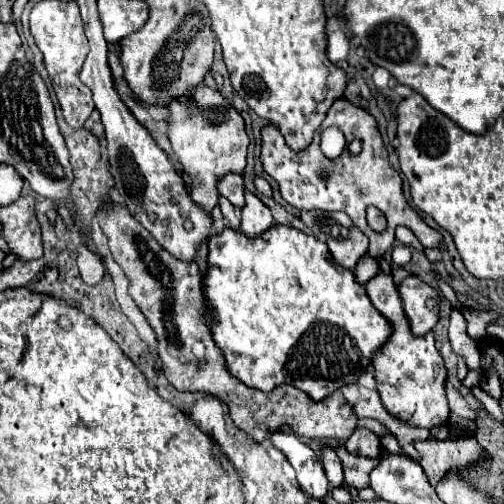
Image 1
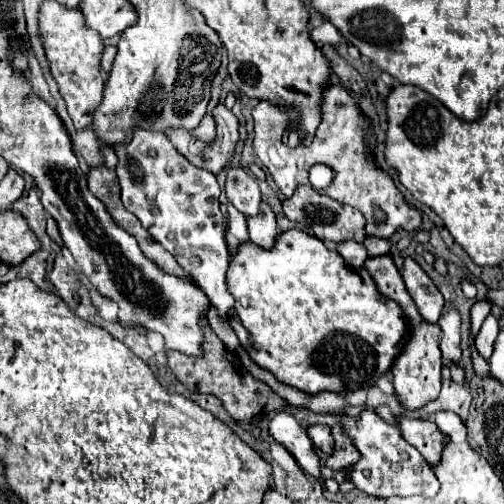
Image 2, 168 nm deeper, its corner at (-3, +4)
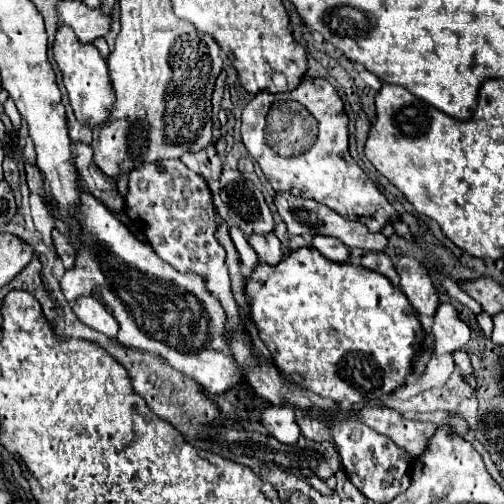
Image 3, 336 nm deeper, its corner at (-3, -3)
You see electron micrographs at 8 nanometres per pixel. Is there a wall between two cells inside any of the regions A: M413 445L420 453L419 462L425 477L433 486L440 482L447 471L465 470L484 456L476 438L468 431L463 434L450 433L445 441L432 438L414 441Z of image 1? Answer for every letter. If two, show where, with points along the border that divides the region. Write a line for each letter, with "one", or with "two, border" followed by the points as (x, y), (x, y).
A: one

